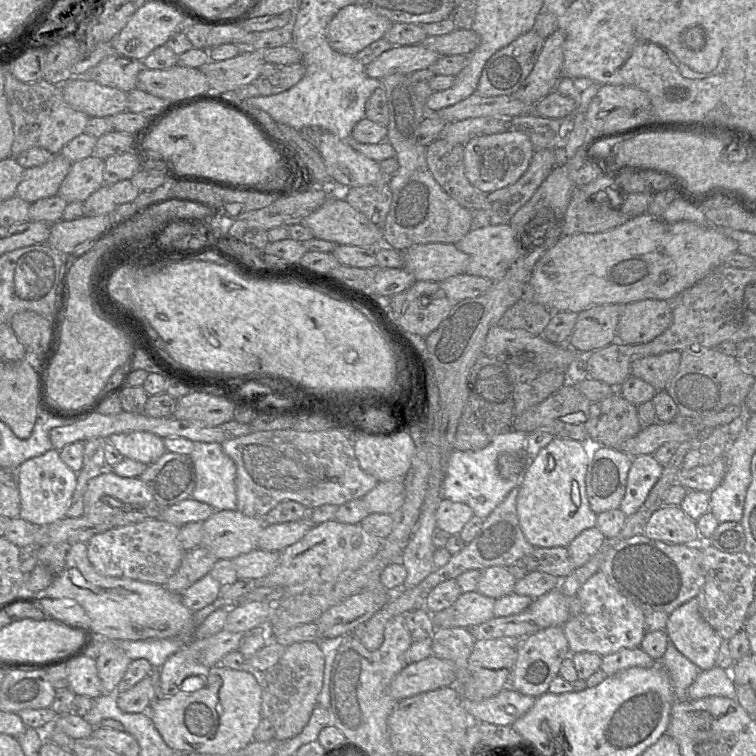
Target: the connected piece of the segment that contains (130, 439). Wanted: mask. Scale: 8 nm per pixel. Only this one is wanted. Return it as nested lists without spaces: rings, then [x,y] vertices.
[[[134,431],[113,434],[108,440],[124,458],[130,458],[147,465],[154,463],[167,452],[164,440],[151,432]]]

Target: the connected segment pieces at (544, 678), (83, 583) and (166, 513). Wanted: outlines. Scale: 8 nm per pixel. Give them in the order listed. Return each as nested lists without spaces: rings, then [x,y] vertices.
[[[563,627],[545,628],[522,640],[514,640],[513,643],[516,646],[517,658],[511,671],[509,687],[534,698],[548,692],[551,681],[559,675],[562,661],[570,657]]]
[[[83,542],[68,546],[65,566],[62,572],[44,590],[37,592],[26,592],[30,597],[41,599],[71,599],[80,605],[87,614],[90,622],[80,617],[81,627],[97,636],[98,639],[111,641],[118,640],[149,640],[179,637],[181,639],[194,639],[197,624],[193,618],[193,612],[182,603],[181,595],[168,591],[164,586],[141,582],[129,578],[116,578],[99,574],[90,563],[87,556],[87,544]]]
[[[190,497],[163,509],[158,519],[181,527],[188,523],[204,522],[214,512],[212,506]]]

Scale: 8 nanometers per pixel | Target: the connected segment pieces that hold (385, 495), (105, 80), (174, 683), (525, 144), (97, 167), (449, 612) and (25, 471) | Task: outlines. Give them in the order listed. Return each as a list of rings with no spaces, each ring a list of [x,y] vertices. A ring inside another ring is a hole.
[[[404,478],[379,482],[362,497],[369,513],[392,515],[403,504],[405,496]]]
[[[110,55],[82,76],[71,79],[92,79],[101,85],[129,92],[137,87],[138,74],[145,69],[141,60]]]
[[[178,651],[159,669],[160,687],[165,696],[199,690],[206,683],[208,670],[208,667],[186,658],[182,651]]]
[[[517,130],[476,137],[464,145],[465,175],[475,188],[491,193],[515,183],[527,170],[534,153],[530,138]]]
[[[91,155],[73,162],[61,183],[58,195],[68,203],[85,202],[88,197],[104,185],[105,159]]]
[[[478,591],[462,593],[450,607],[432,614],[435,628],[471,628],[494,617],[494,598]]]
[[[52,448],[22,463],[15,471],[15,485],[20,494],[19,517],[33,525],[47,525],[66,516],[77,486],[77,473],[63,462],[59,450]]]

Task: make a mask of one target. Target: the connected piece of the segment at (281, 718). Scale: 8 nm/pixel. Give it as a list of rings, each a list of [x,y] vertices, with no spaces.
[[[304,641],[286,647],[284,654],[274,666],[258,674],[262,718],[273,724],[275,739],[278,741],[295,737],[308,723],[322,689],[324,668],[325,658],[319,643]]]

